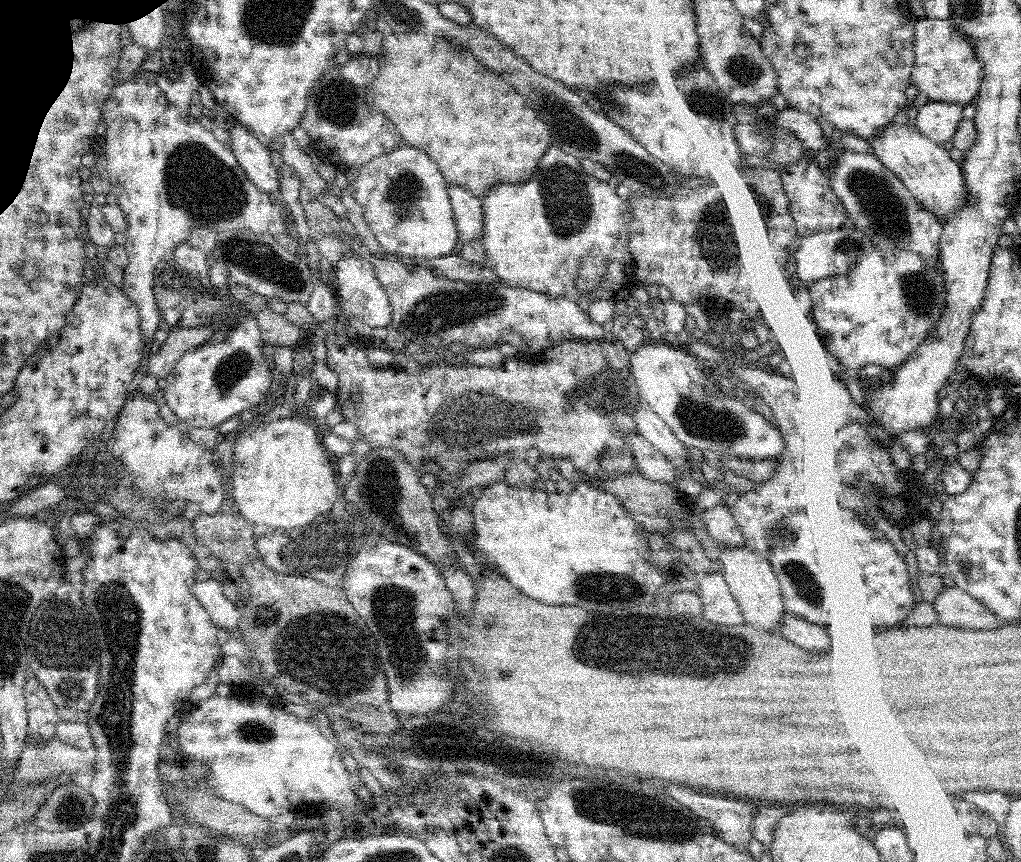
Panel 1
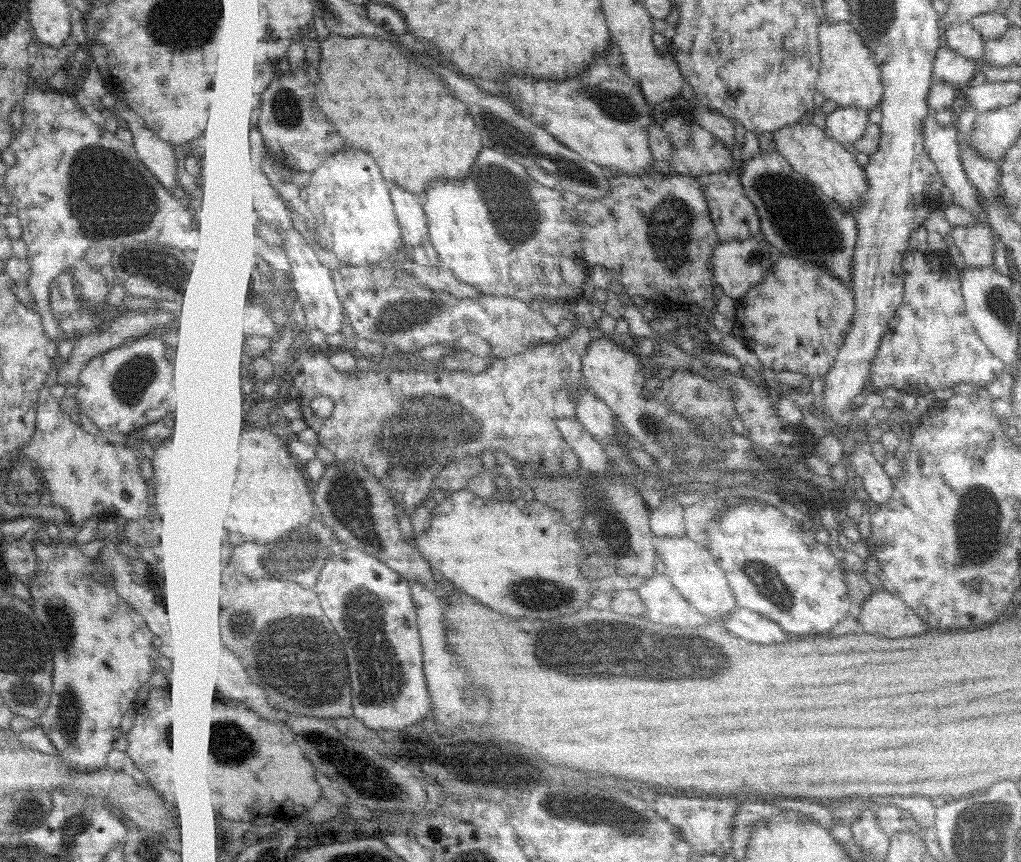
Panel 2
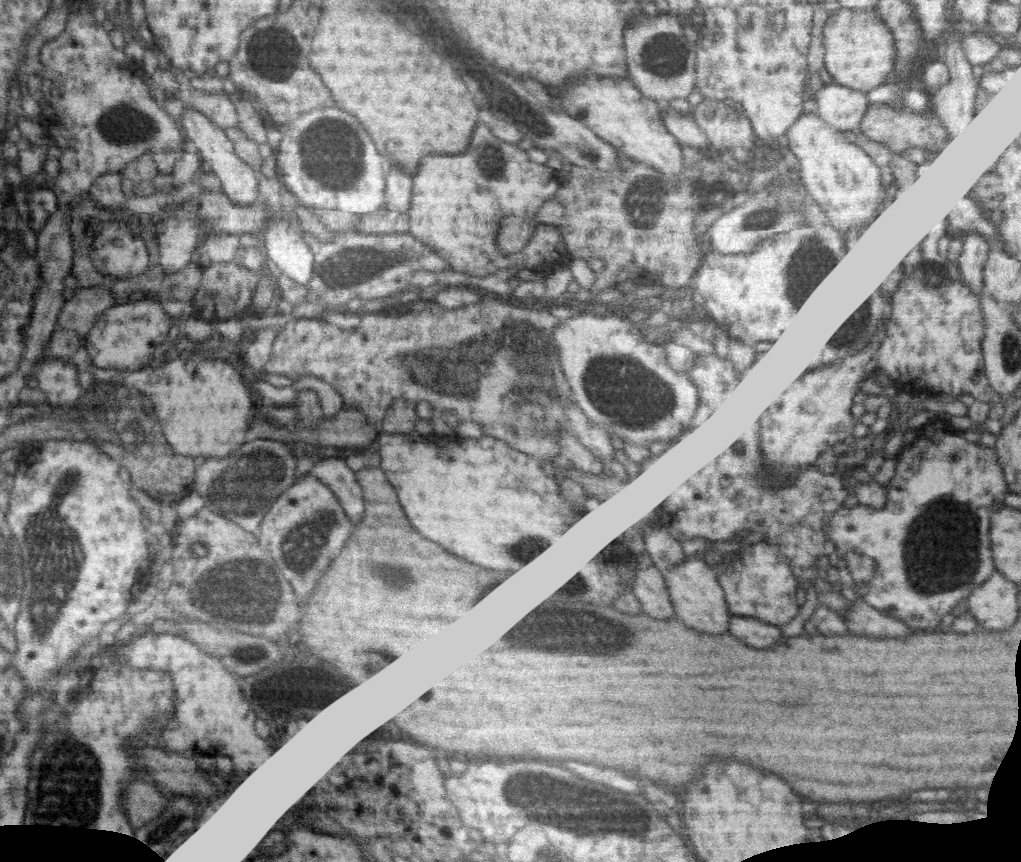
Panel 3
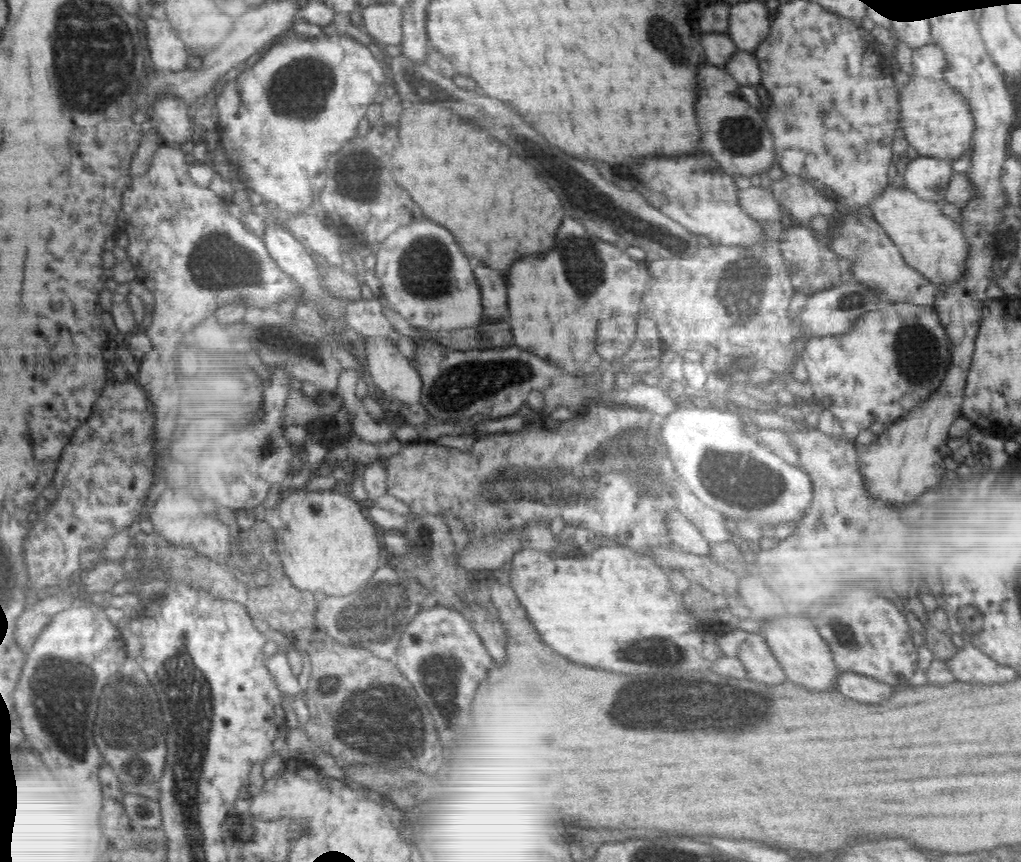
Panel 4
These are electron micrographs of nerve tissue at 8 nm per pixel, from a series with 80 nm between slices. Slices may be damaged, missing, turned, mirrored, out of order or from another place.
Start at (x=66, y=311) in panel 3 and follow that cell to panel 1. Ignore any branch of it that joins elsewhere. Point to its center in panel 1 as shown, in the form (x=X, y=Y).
(x=181, y=340)

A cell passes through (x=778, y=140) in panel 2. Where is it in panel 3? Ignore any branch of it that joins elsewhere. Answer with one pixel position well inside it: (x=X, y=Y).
(x=842, y=176)

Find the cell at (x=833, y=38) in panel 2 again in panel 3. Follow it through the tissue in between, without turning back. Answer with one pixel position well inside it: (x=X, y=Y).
(x=859, y=51)

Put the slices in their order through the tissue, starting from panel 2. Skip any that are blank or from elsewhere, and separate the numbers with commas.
2, 1, 4, 3

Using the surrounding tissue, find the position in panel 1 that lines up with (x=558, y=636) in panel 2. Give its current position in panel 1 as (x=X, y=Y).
(x=605, y=633)

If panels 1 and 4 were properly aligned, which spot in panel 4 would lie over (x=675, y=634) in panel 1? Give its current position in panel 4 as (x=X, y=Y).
(x=711, y=696)

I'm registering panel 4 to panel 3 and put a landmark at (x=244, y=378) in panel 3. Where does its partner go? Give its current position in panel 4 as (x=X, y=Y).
(x=364, y=504)

